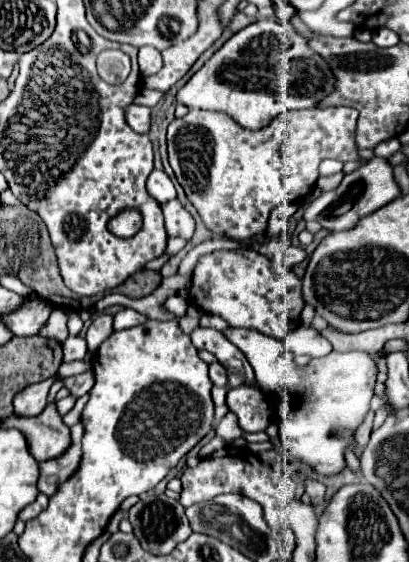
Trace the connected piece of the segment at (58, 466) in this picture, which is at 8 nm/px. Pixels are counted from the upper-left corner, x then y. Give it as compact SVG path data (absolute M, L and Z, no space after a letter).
M74 425L72 427L72 443L70 449L66 449L60 457L54 457L50 461L40 461L40 477L38 477L38 491L46 493L48 497L54 495L58 483L66 481L74 469L78 467L80 461L80 439L82 439L82 425Z

